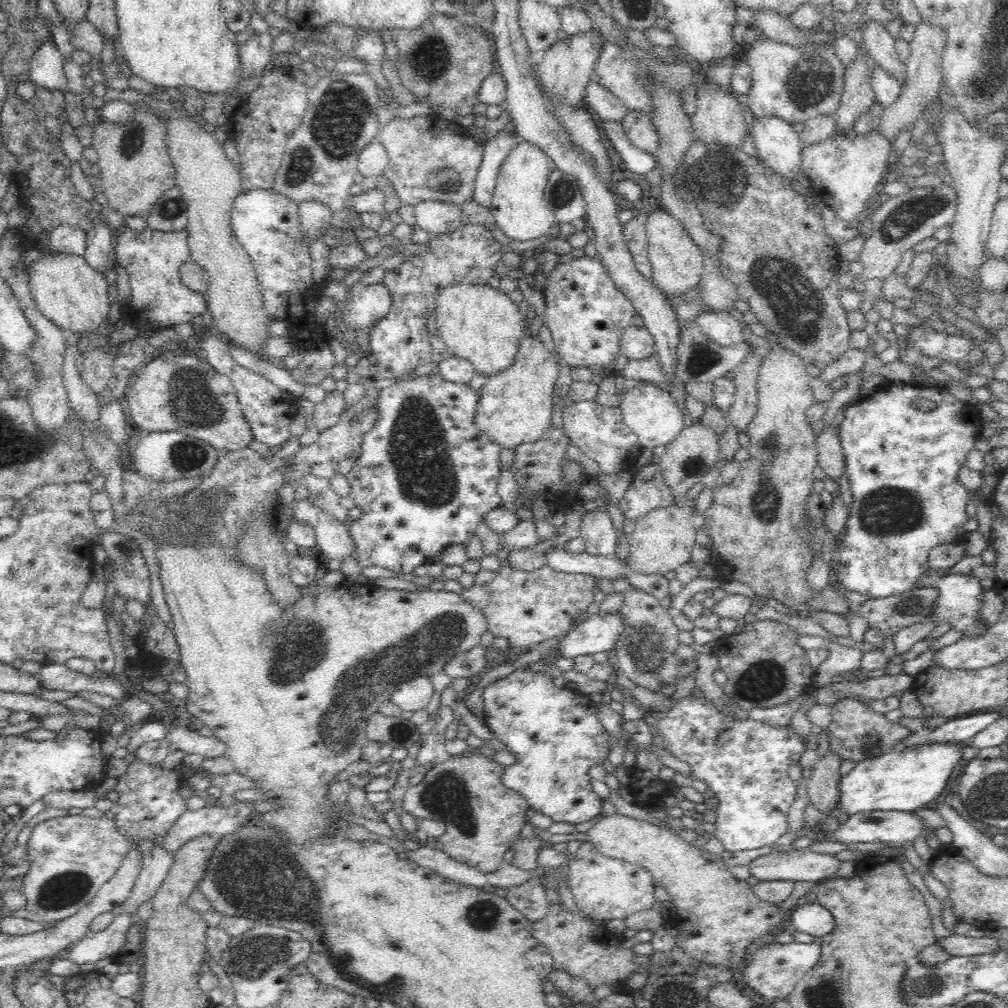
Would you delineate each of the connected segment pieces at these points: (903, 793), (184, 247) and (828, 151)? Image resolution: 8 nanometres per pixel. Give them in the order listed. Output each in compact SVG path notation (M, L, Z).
M926 744L908 750L891 750L883 756L862 760L845 777L840 776L840 811L846 816L859 812L914 812L933 806L945 793L953 770L960 764L966 744Z
M122 228L116 236L111 256L111 266L124 268L130 277L129 306L136 312L135 328L139 331L155 332L159 328L172 328L178 324L191 323L194 316L204 314L207 306L203 295L184 286L180 279L180 268L189 262L188 232L160 232L155 229L136 233Z
M876 130L858 137L856 133L837 134L826 138L820 144L812 144L801 150L801 170L806 174L817 194L826 202L826 208L836 213L848 227L860 234L860 223L865 216L868 202L875 200L876 194L885 182L893 156L892 144Z

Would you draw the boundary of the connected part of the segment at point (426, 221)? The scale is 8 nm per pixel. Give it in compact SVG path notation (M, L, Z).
M424 201L414 208L416 225L431 236L452 233L464 224L460 207L452 202Z

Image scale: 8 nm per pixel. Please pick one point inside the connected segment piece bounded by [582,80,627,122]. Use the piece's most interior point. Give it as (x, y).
(600, 102)

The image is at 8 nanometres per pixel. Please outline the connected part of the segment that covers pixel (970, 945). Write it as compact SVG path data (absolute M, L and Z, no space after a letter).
M951 935L944 937L938 945L946 949L950 956L978 956L988 952L1000 952L1000 944L997 938L992 937L968 937L965 935Z

